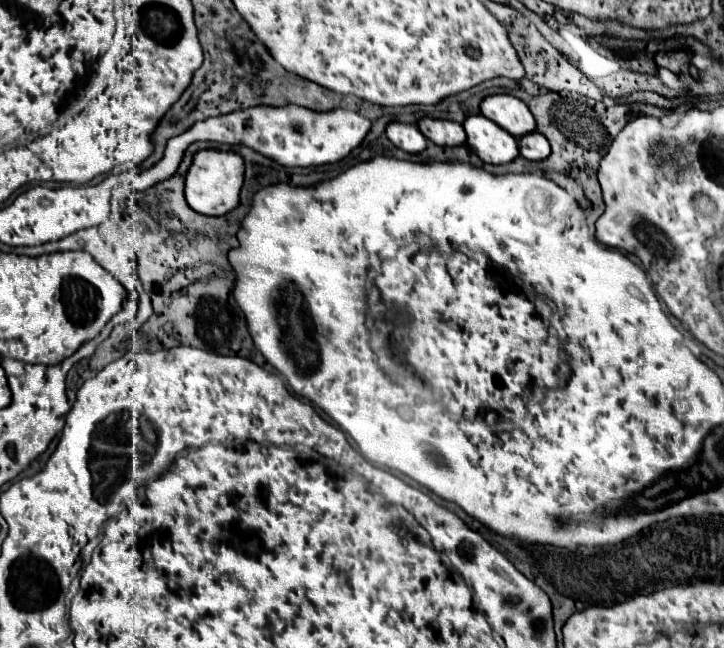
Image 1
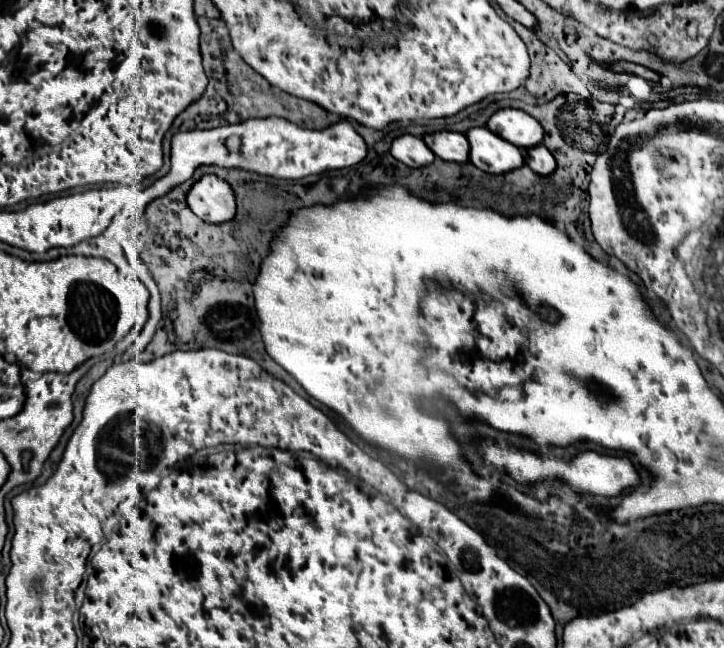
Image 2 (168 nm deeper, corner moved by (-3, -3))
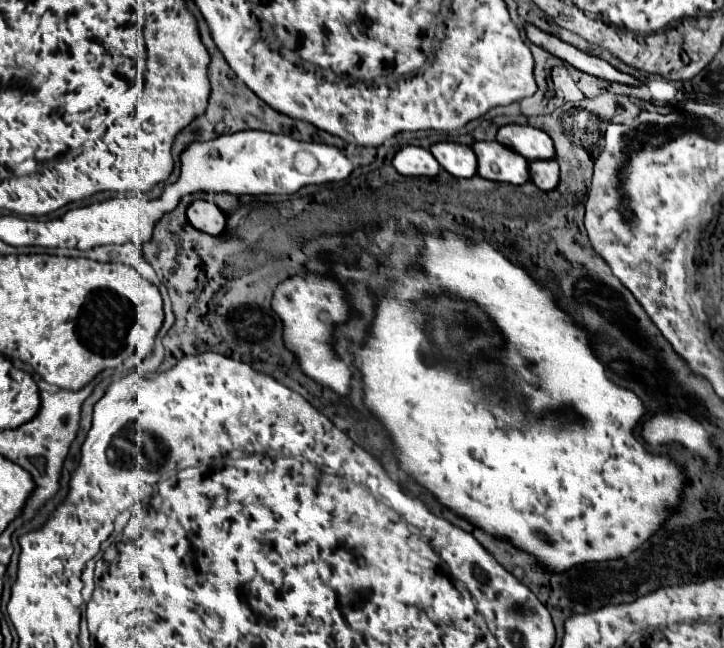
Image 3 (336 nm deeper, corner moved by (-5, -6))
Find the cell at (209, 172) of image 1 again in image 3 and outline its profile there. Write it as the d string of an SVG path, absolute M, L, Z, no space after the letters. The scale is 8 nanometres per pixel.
M193 201L187 209L187 219L193 227L209 235L223 233L227 223L227 215L211 201Z

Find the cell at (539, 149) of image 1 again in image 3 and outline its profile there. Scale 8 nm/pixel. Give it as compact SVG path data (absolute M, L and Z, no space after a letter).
M541 159L541 161L531 161L529 163L529 173L531 181L539 189L553 189L559 183L559 165L555 159Z

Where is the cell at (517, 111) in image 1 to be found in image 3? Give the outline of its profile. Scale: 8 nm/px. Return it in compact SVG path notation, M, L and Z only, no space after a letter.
M503 125L497 131L497 141L527 161L553 159L553 141L547 133L531 125Z

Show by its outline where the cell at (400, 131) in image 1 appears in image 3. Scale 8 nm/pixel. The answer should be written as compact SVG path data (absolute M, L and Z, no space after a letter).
M405 145L403 149L399 149L393 157L393 167L407 177L435 177L441 171L431 151L415 145Z

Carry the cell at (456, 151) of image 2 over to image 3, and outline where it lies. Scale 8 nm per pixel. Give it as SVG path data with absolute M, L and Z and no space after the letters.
M441 141L431 147L431 153L453 177L473 177L477 173L477 159L469 145Z

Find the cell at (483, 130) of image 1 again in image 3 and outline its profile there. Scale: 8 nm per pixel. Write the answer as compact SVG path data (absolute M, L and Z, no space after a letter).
M475 141L473 151L479 161L479 175L491 181L521 185L529 179L529 163L525 157L497 141Z

